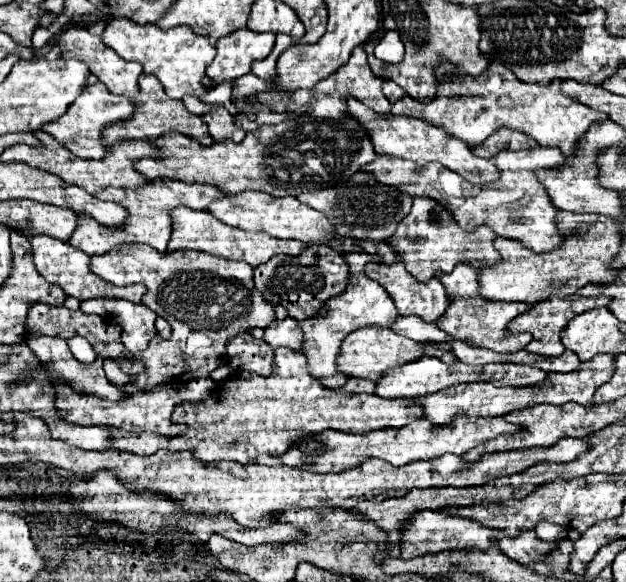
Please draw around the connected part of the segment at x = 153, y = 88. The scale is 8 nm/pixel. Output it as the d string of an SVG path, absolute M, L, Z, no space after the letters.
M141 74L139 76L139 90L141 90L141 94L133 100L137 104L135 110L133 110L133 116L129 120L105 126L103 132L101 132L103 144L115 144L115 142L121 142L121 140L155 140L169 130L185 134L189 138L195 138L203 146L213 144L213 140L207 132L207 124L199 116L187 116L185 104L181 100L173 100L173 98L165 96L165 90L161 88L161 84L153 76Z

